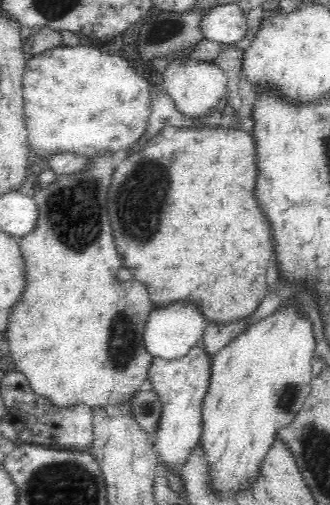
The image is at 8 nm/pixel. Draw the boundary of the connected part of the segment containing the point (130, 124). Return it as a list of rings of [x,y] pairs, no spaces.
[[[82,40],[74,47],[48,48],[40,54],[28,55],[23,73],[23,102],[28,143],[40,161],[44,162],[55,151],[70,151],[82,155],[110,150],[129,149],[147,128],[151,114],[152,86],[130,65],[122,54],[111,55],[98,45]]]

